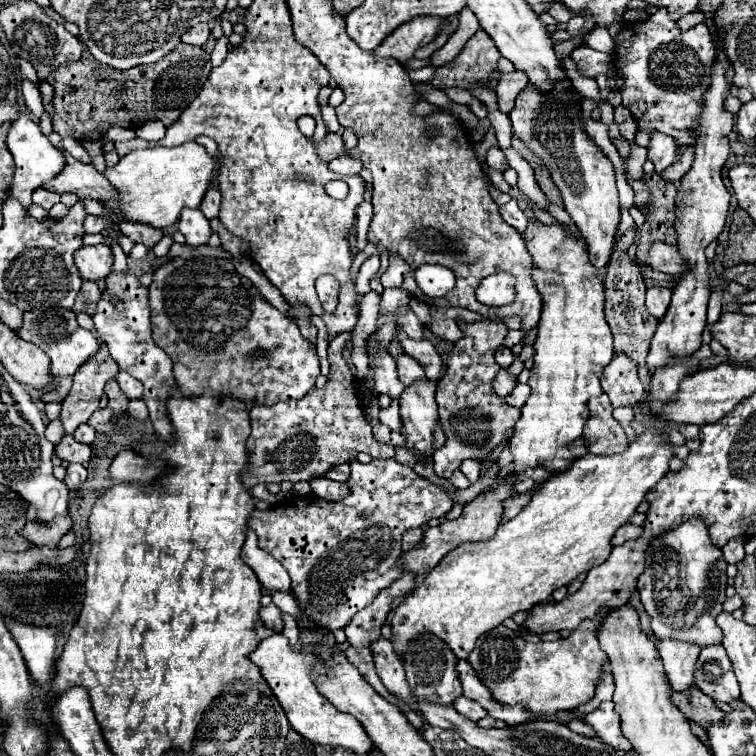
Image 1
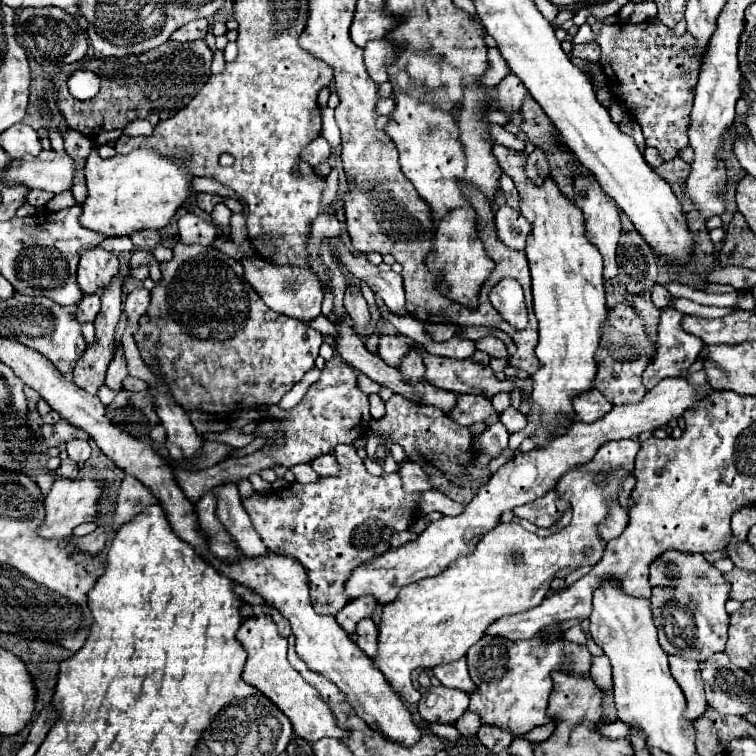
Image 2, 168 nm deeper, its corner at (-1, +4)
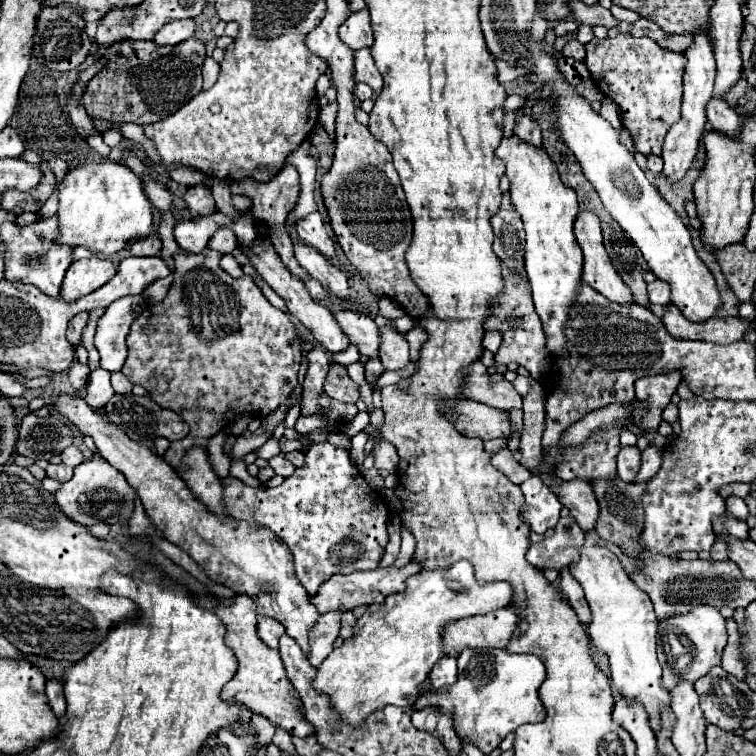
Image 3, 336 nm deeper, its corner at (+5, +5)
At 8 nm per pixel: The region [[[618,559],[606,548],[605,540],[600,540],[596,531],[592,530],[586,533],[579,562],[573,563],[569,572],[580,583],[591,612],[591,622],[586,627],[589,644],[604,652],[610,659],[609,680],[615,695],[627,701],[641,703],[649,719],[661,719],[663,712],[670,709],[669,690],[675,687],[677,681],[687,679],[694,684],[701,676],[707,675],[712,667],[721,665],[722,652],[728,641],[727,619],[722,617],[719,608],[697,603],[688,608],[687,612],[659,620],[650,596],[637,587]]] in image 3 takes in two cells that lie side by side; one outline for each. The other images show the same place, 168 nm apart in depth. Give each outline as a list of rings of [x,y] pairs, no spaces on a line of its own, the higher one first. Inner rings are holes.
[[[592,530],[586,533],[579,562],[573,563],[569,572],[580,583],[591,612],[591,622],[586,627],[589,644],[610,659],[609,680],[615,695],[641,703],[649,719],[661,719],[663,712],[670,709],[671,698],[663,687],[663,669],[657,656],[659,619],[650,596],[637,587],[618,559]]]
[[[697,603],[682,614],[659,620],[657,656],[663,669],[662,681],[666,690],[672,690],[680,679],[694,684],[701,676],[707,675],[712,667],[721,665],[722,652],[728,641],[726,621],[719,608],[704,603]]]

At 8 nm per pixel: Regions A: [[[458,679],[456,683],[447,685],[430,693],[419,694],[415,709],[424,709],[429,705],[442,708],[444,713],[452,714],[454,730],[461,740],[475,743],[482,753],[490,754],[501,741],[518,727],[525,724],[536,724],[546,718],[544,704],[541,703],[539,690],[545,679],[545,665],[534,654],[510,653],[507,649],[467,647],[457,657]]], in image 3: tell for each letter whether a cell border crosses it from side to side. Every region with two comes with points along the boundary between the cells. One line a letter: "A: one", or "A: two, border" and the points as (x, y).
A: one

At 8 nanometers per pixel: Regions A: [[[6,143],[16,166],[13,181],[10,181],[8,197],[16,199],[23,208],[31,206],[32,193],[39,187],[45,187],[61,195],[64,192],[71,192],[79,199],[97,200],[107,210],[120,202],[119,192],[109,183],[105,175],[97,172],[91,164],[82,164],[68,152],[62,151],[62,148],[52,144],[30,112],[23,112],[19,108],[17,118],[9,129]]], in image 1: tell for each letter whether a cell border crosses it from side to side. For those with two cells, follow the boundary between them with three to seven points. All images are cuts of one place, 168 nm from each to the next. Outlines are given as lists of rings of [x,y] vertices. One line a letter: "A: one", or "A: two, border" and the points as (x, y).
A: two, border (64, 151), (66, 165), (58, 175), (51, 178), (43, 186)

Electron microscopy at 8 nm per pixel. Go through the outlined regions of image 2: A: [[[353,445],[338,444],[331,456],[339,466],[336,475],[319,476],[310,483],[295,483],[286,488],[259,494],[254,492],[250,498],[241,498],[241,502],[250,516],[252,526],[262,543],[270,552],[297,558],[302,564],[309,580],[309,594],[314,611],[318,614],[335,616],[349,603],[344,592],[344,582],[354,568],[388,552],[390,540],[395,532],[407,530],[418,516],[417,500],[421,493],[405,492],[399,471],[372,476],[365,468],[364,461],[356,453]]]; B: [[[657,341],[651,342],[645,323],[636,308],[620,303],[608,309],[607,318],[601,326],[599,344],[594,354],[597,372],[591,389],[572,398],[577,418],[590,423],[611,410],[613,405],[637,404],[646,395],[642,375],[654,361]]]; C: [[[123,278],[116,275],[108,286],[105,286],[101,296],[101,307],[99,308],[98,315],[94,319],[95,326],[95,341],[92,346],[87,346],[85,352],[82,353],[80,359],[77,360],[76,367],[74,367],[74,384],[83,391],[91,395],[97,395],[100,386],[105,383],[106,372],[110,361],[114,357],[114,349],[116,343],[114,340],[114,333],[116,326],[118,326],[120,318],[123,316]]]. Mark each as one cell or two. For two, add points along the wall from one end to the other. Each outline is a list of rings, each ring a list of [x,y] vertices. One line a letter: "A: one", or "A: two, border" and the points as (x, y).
A: one
B: two, border (592, 387), (602, 395), (612, 405)
C: one

